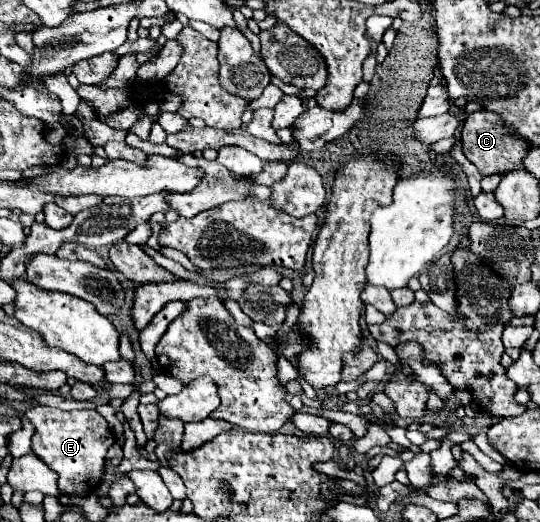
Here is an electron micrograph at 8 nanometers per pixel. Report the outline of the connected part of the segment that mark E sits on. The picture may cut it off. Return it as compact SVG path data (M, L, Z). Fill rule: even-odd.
M34 405L24 415L36 427L36 433L32 437L32 451L38 453L38 457L42 457L42 461L46 461L46 465L50 465L50 469L54 469L58 473L58 489L60 489L60 493L78 495L78 493L96 491L96 487L98 487L98 483L100 483L100 479L104 475L106 453L112 447L112 443L116 441L116 437L110 431L106 419L98 411L60 411L60 409L46 407L46 405Z

